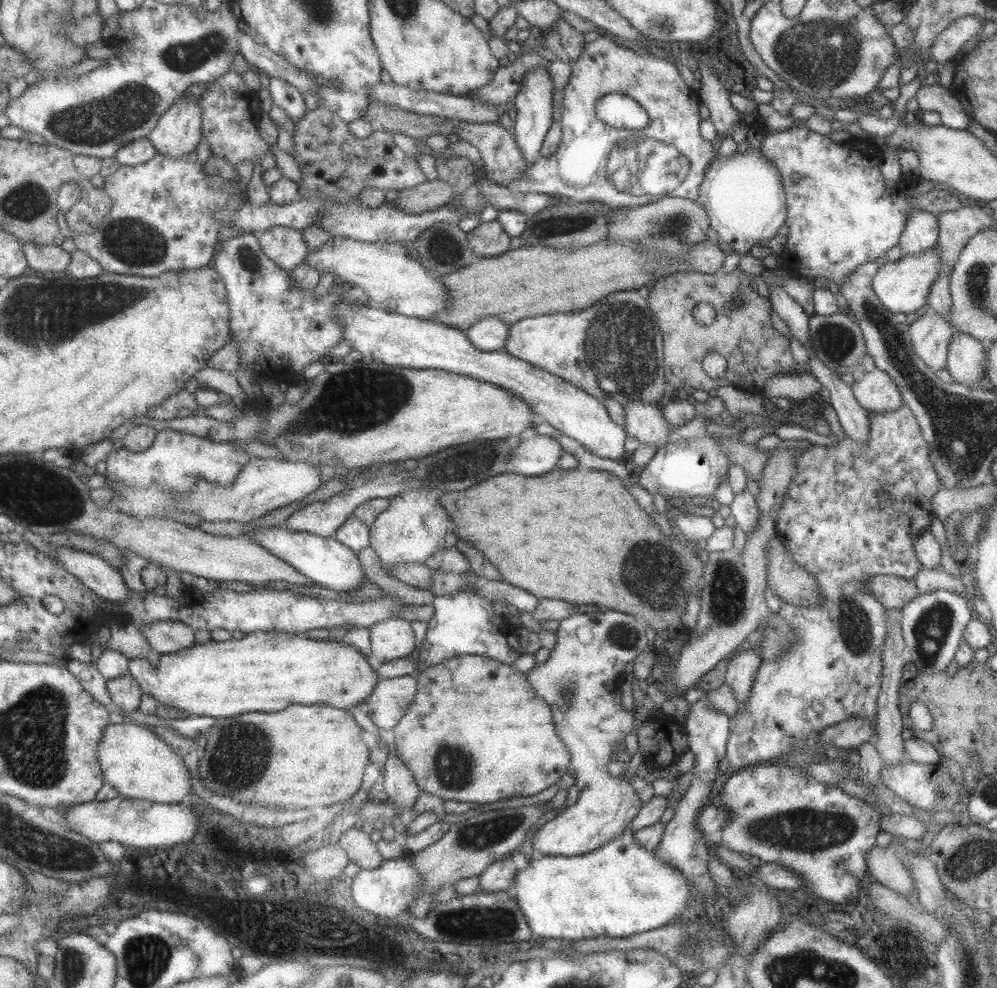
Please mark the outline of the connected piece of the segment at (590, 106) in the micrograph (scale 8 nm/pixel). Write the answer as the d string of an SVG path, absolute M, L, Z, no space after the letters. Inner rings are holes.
M599 36L595 40L587 43L585 52L573 63L571 80L569 80L569 84L564 90L565 111L563 111L561 118L564 126L564 137L562 138L560 149L553 156L547 156L547 158L540 157L535 165L530 165L528 173L524 175L524 178L519 178L510 184L500 184L502 188L508 189L513 194L517 192L535 192L538 194L558 195L559 197L574 202L596 201L613 209L645 205L648 202L648 197L645 195L640 197L637 193L625 194L617 192L607 182L605 166L609 150L619 140L625 139L631 141L633 138L647 137L664 142L665 144L671 144L681 156L685 155L685 158L687 158L690 164L689 174L687 174L679 186L666 196L687 198L693 201L697 200L699 186L703 182L704 173L712 159L717 156L717 143L706 141L701 137L701 133L699 133L699 122L701 122L701 118L699 117L699 110L697 110L700 104L699 95L681 79L681 75L679 75L677 67L675 67L673 62L654 56L651 53L639 55L623 45L617 45L610 38ZM613 92L636 99L651 117L651 124L647 125L644 129L629 130L613 128L601 122L596 116L596 101L604 97L605 94Z

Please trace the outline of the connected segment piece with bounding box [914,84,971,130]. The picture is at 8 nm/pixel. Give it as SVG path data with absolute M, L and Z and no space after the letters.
M941 85L920 86L914 95L919 110L933 110L940 118L940 124L953 130L967 130L971 117L961 107L957 98Z

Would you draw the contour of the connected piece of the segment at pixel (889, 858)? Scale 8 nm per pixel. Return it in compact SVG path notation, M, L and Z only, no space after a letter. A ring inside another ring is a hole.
M874 845L865 854L865 865L869 878L907 898L913 888L912 876L889 846Z

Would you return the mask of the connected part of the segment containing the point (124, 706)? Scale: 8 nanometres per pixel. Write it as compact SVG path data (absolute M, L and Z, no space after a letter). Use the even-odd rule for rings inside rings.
M130 673L109 681L108 690L114 701L113 708L123 710L127 714L139 712L144 691L141 684Z

